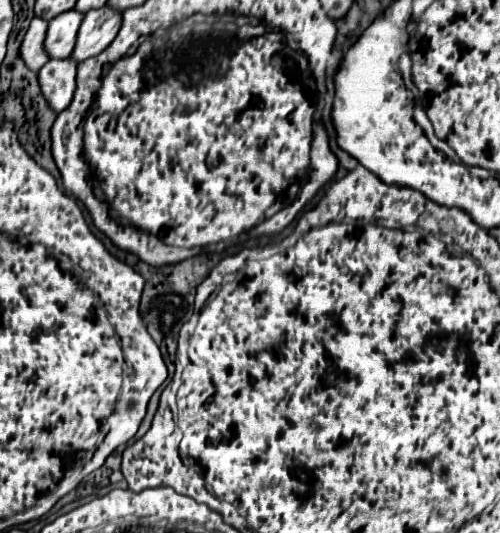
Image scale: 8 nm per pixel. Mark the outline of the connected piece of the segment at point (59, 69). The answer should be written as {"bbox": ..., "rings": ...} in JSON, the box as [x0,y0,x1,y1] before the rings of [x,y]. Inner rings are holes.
{"bbox":[40,59,76,113],"rings":[[[50,59],[40,71],[40,91],[54,113],[60,113],[72,101],[76,89],[76,61],[74,59]]]}

